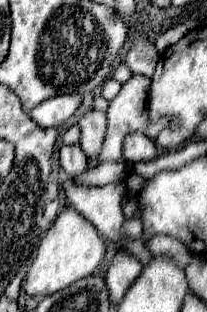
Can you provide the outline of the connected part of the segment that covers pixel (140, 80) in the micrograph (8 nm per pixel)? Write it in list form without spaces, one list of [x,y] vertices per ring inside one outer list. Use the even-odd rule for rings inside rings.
[[[133,75],[119,91],[119,95],[111,101],[109,111],[107,111],[107,141],[103,147],[103,155],[93,163],[89,161],[89,167],[99,165],[101,161],[119,161],[119,153],[121,153],[121,145],[123,145],[123,135],[131,133],[131,131],[139,131],[151,139],[157,139],[159,131],[163,129],[163,125],[167,127],[167,117],[157,119],[157,121],[149,121],[149,113],[147,113],[147,93],[149,93],[149,79],[143,75]]]

